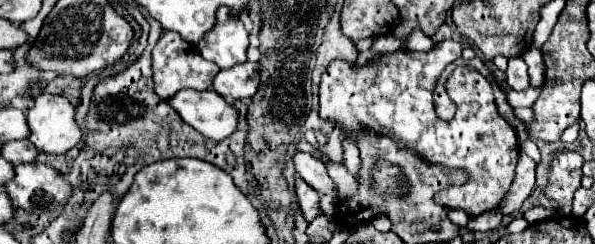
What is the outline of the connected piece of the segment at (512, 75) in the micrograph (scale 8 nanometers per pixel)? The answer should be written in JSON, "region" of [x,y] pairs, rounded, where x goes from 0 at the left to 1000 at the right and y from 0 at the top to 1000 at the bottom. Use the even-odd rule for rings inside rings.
{"region":[[[857,238],[854,246],[854,287],[850,287],[850,336],[861,369],[881,377],[887,369],[887,295],[884,295],[884,254],[877,238]]]}

